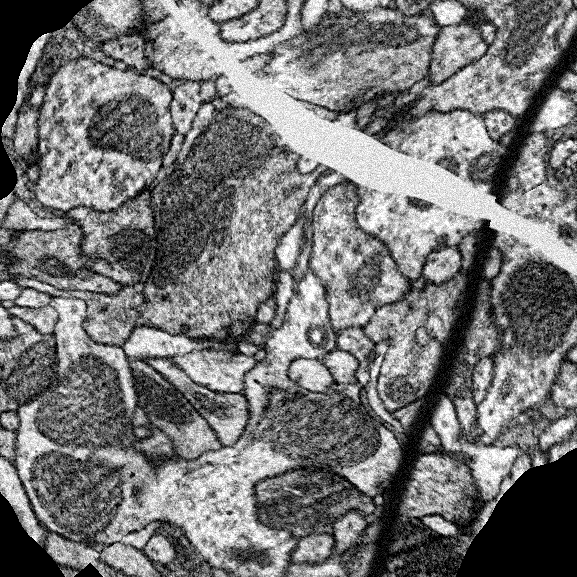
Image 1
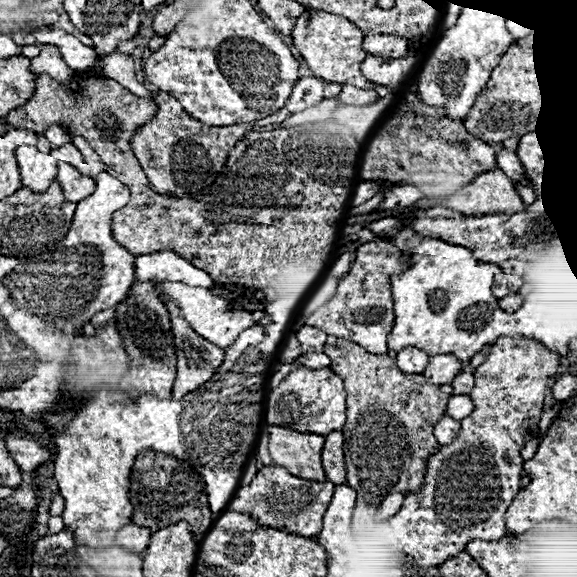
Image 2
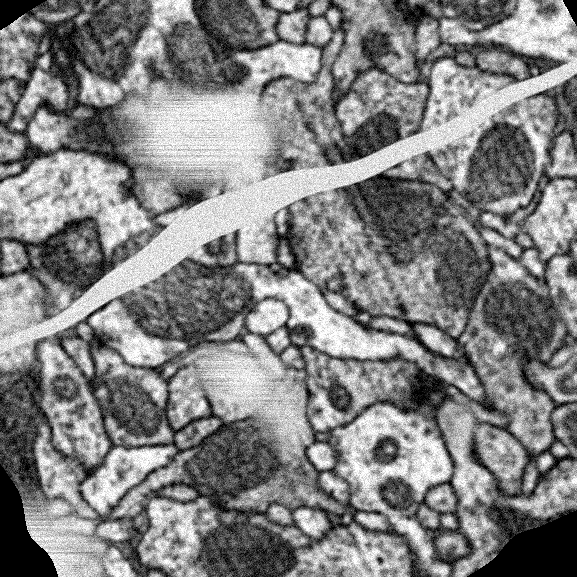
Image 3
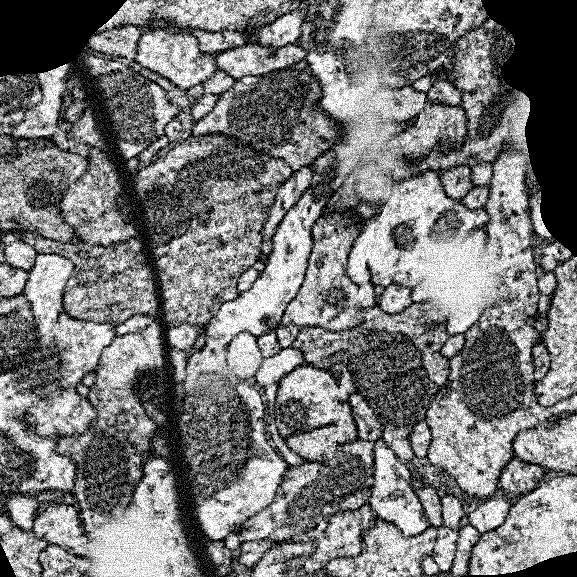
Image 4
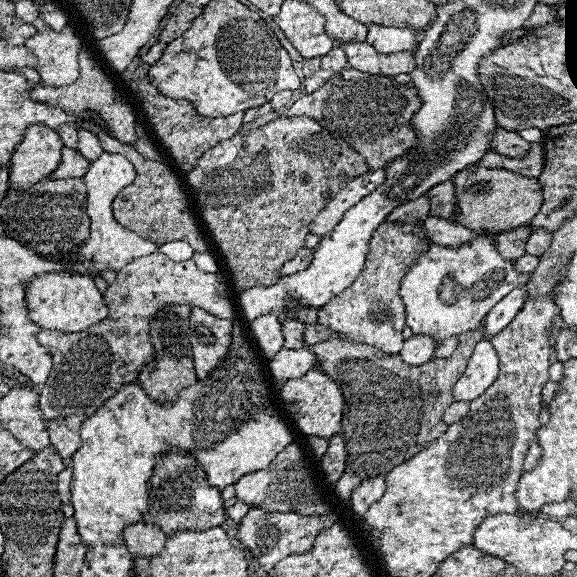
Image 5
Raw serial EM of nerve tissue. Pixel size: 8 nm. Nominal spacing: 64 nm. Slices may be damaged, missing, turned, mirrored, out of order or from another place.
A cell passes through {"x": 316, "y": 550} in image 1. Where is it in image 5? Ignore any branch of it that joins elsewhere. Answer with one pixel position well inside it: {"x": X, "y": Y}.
{"x": 145, "y": 541}

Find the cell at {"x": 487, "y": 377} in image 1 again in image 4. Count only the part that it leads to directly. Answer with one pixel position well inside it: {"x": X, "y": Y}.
{"x": 419, "y": 439}

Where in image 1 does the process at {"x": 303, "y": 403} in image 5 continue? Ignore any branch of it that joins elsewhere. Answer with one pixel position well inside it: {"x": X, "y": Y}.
{"x": 413, "y": 368}

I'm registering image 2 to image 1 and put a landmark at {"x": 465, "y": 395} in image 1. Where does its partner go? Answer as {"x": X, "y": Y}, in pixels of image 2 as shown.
{"x": 373, "y": 508}

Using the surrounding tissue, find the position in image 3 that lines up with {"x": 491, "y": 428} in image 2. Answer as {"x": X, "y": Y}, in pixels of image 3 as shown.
{"x": 303, "y": 555}

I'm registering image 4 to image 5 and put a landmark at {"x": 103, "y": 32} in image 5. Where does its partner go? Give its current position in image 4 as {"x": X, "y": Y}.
{"x": 25, "y": 104}

